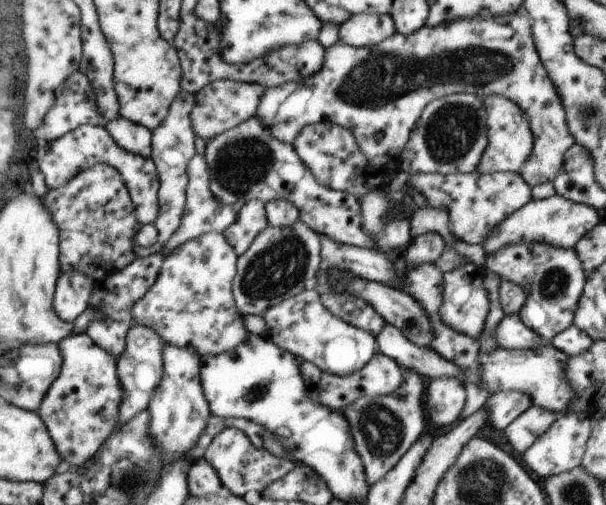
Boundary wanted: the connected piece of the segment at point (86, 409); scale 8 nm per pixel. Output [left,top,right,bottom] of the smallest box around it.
[38,333,124,469]

